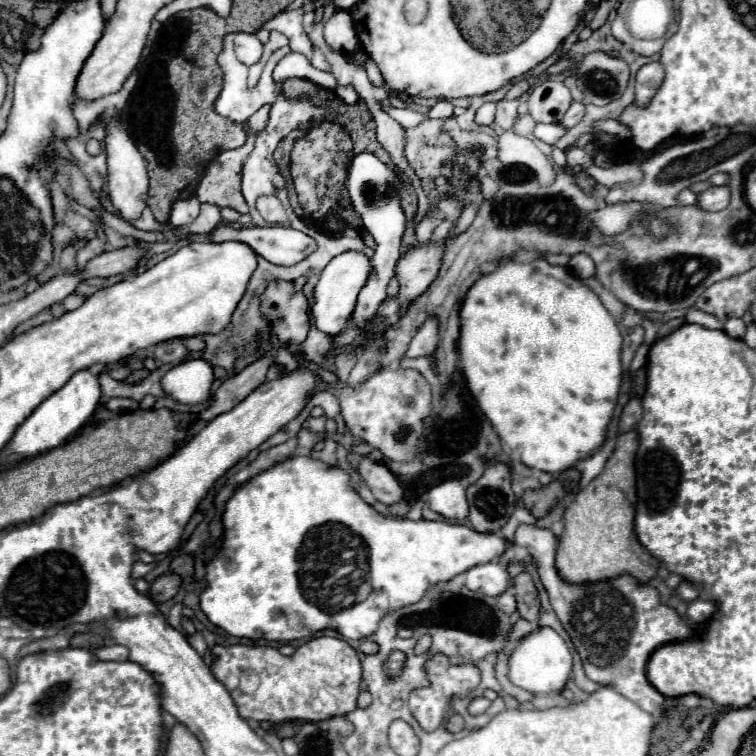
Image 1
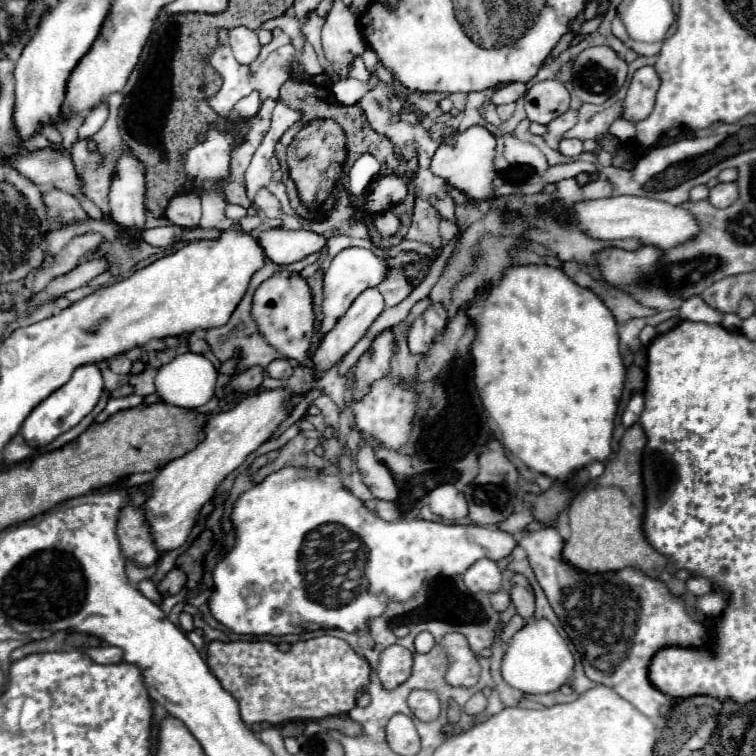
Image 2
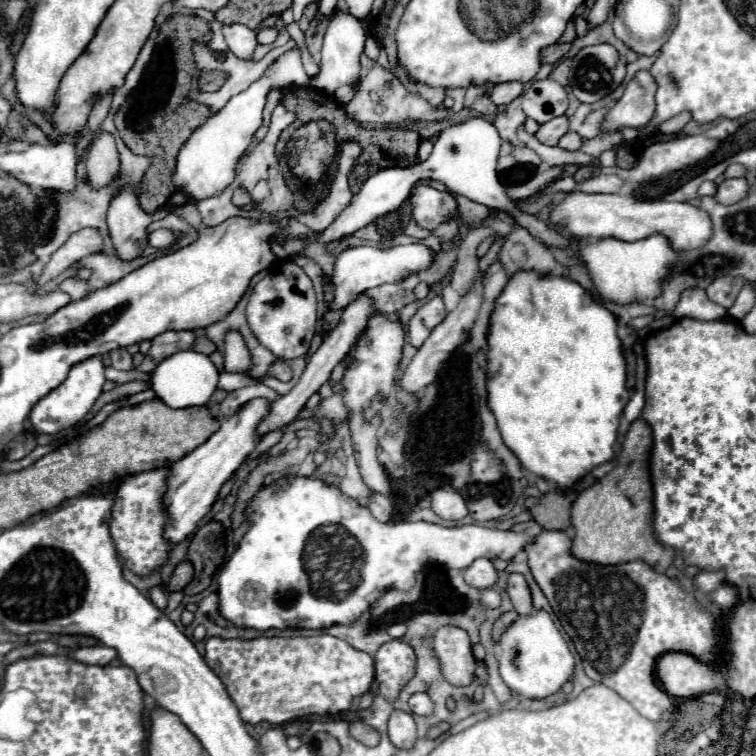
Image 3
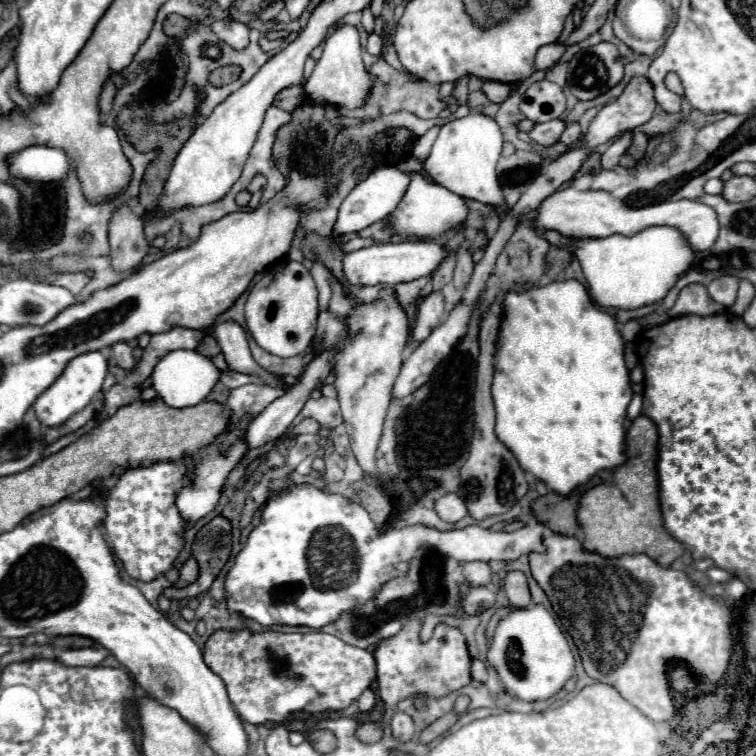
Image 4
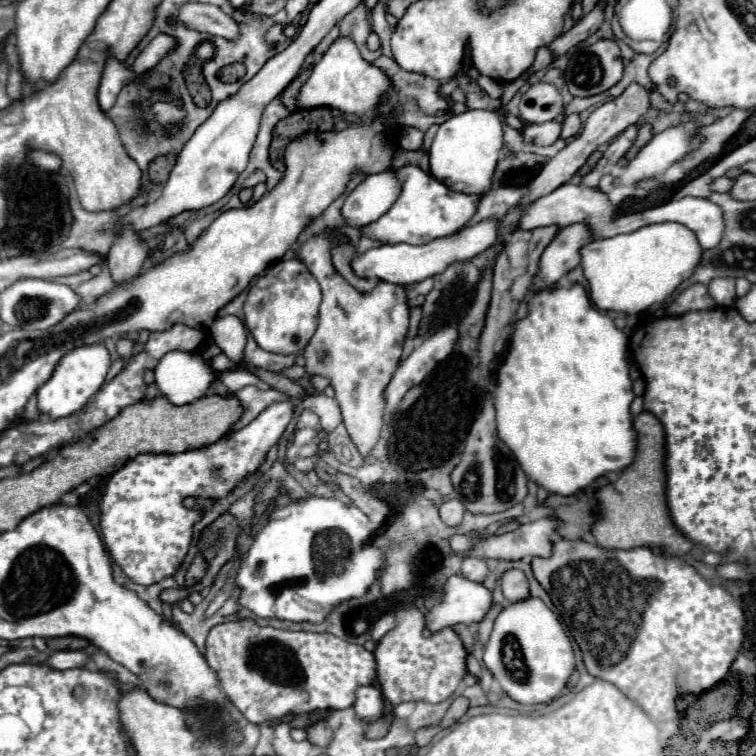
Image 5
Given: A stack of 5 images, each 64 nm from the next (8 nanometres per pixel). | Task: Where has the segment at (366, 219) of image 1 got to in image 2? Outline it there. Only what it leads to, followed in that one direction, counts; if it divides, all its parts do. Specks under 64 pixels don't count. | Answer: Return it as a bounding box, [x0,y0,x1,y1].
[312,154,400,376]

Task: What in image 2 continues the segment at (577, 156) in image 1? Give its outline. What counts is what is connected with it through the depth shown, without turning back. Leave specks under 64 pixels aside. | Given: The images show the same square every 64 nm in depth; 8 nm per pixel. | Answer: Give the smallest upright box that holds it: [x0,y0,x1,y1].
[560,140,584,158]

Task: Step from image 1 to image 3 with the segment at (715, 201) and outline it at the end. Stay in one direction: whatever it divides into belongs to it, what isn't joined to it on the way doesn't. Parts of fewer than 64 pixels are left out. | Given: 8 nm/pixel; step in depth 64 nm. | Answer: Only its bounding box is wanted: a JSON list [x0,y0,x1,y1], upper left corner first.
[714,178,748,206]

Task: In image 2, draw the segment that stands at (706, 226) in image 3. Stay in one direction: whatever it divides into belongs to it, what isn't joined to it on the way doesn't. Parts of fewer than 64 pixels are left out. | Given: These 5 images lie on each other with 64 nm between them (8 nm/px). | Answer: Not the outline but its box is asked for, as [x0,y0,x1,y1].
[574,196,698,248]

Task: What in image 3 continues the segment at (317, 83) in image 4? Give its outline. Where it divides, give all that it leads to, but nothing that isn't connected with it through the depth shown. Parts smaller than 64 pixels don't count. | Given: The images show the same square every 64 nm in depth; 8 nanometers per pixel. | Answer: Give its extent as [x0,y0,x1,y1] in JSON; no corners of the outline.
[310,8,366,94]

